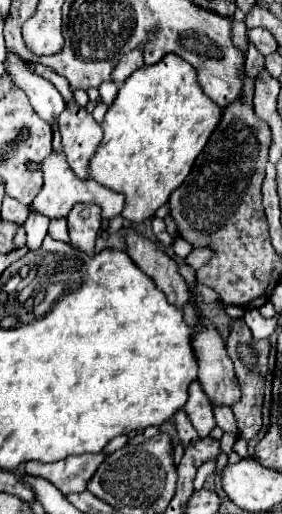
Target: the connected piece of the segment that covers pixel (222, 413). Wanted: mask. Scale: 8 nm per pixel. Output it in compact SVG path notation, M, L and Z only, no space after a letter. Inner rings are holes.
M212 404L212 410L214 410L214 418L216 418L216 424L224 430L224 432L234 432L238 436L238 428L236 428L236 420L234 420L234 414L230 410L230 406L214 406Z

